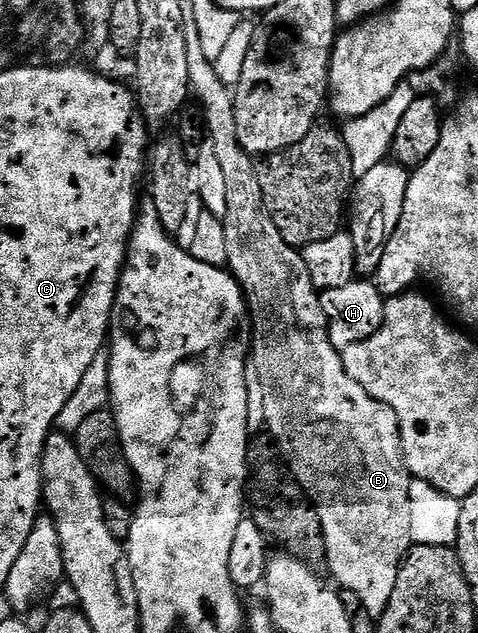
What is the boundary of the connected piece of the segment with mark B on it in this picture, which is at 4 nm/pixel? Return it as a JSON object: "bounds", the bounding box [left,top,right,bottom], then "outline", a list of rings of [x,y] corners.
{"bounds":[184,21,413,617],"outline":[[[192,21],[185,22],[184,31],[188,46],[191,94],[200,102],[202,123],[205,128],[208,126],[206,134],[213,138],[215,152],[222,165],[223,179],[226,181],[224,259],[227,270],[232,272],[242,289],[248,306],[248,317],[252,321],[250,367],[255,378],[256,375],[260,378],[260,403],[264,406],[264,423],[269,431],[267,434],[271,442],[280,448],[288,470],[311,499],[322,521],[328,554],[327,570],[332,570],[333,577],[346,590],[353,591],[360,598],[361,605],[372,617],[378,617],[388,608],[388,591],[394,593],[392,579],[398,581],[400,565],[413,546],[411,533],[408,531],[412,479],[408,466],[404,464],[404,450],[400,448],[400,422],[390,405],[370,397],[370,393],[366,393],[366,389],[346,373],[344,360],[337,348],[323,342],[315,343],[296,325],[296,311],[290,303],[292,271],[284,260],[285,241],[268,216],[268,210],[264,208],[261,172],[258,167],[256,171],[257,160],[240,148],[238,127],[234,121],[236,100],[233,92],[218,77],[214,63],[202,53],[198,29]]]}

